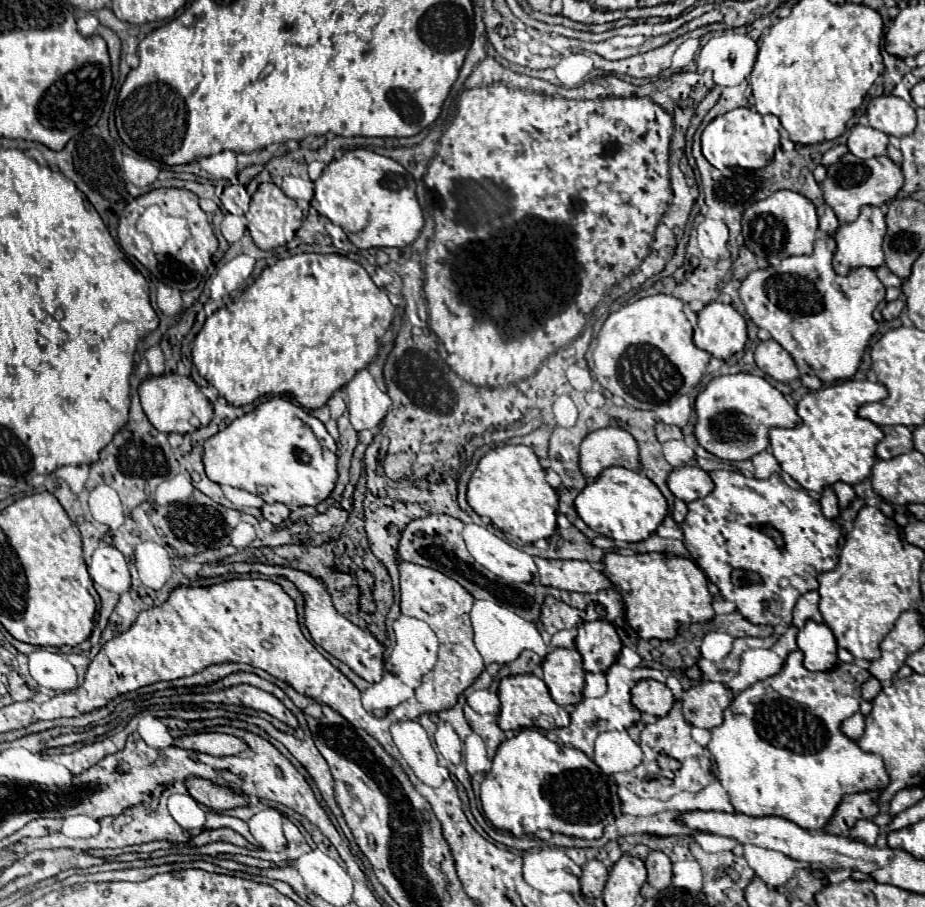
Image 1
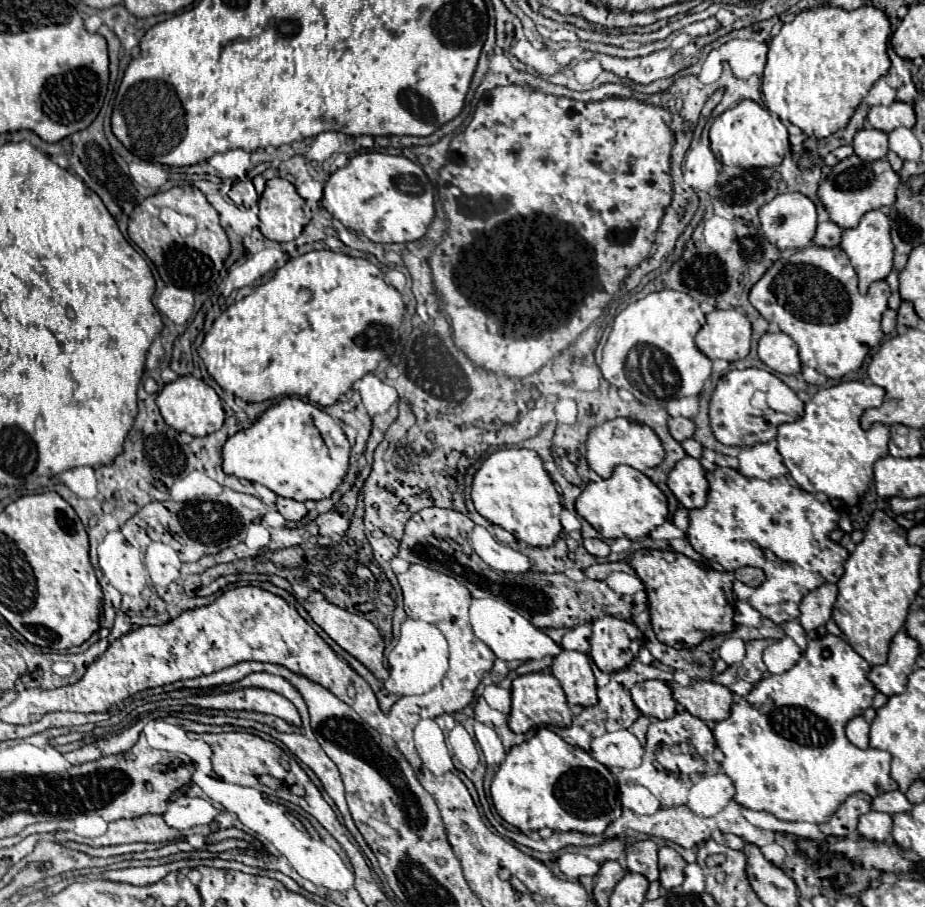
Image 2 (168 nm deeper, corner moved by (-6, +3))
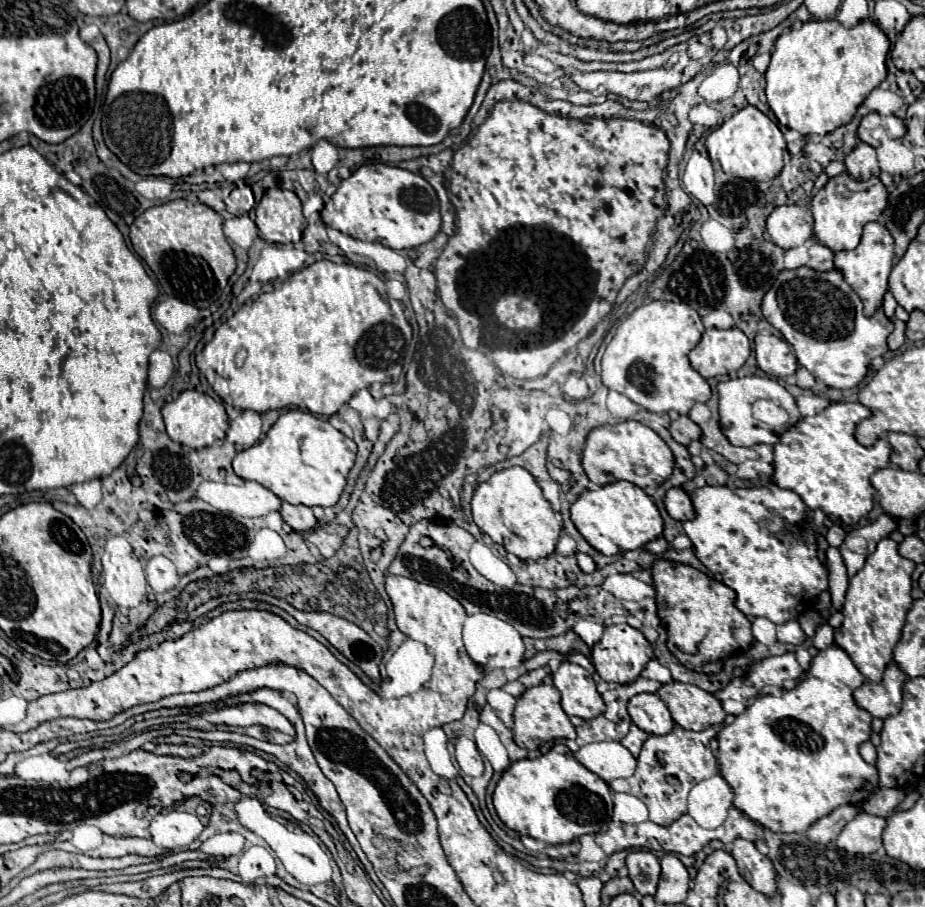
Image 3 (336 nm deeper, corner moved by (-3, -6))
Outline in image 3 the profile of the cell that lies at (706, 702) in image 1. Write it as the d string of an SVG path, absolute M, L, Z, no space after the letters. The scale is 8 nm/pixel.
M670 682L656 694L666 702L674 722L686 730L704 730L722 724L728 716L714 694L692 684Z

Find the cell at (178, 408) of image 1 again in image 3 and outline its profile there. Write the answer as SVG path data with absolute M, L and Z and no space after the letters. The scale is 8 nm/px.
M184 390L180 392L178 398L174 398L172 402L166 402L162 408L162 416L164 416L168 436L174 442L190 448L212 446L216 440L220 440L226 434L226 428L228 428L228 416L224 406L198 390Z

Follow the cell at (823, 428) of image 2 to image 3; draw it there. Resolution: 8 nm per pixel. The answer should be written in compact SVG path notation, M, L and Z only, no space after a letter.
M830 402L822 412L802 418L780 436L780 444L774 444L774 482L796 492L810 510L822 508L828 518L854 526L872 510L870 476L888 466L892 450L886 440L878 440L870 448L856 442L856 424L868 416L870 408L860 402Z

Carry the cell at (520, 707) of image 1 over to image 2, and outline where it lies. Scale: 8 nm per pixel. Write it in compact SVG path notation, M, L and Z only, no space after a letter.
M527 673L517 677L511 687L511 699L509 727L513 733L527 733L535 727L571 727L573 713L565 701L559 681L551 673Z

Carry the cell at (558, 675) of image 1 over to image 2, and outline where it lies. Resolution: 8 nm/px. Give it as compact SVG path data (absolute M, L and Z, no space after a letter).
M561 651L553 659L551 671L559 679L569 705L591 707L597 703L597 685L589 655L579 651Z

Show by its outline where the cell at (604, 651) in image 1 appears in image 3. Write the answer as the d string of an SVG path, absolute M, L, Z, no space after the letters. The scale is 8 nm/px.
M628 624L606 626L600 642L592 648L592 664L604 682L618 682L618 684L632 682L640 676L646 662L652 658L654 654L652 654L650 642L638 630L630 628Z

